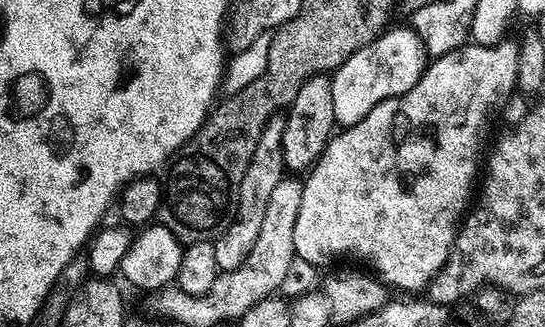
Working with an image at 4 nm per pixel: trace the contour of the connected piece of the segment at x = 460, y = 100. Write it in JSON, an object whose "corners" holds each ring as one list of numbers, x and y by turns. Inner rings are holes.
{"corners":[[502,43,496,47,487,45,464,44,460,49,450,51,442,57,434,57,426,64,425,74,417,78,400,96,388,97,380,101,359,123,342,128,336,135,330,137,317,164,308,170,303,181,303,203,299,203,299,219,295,219,295,254,309,265,325,265,329,257,341,257,350,253,370,265,368,268,386,286,394,285,397,289,421,289,428,286,429,281,447,263,453,241,457,237,459,222,470,204,469,193,465,188,477,169,477,132,485,125,489,112,495,110,515,93,517,86,517,45]]}

